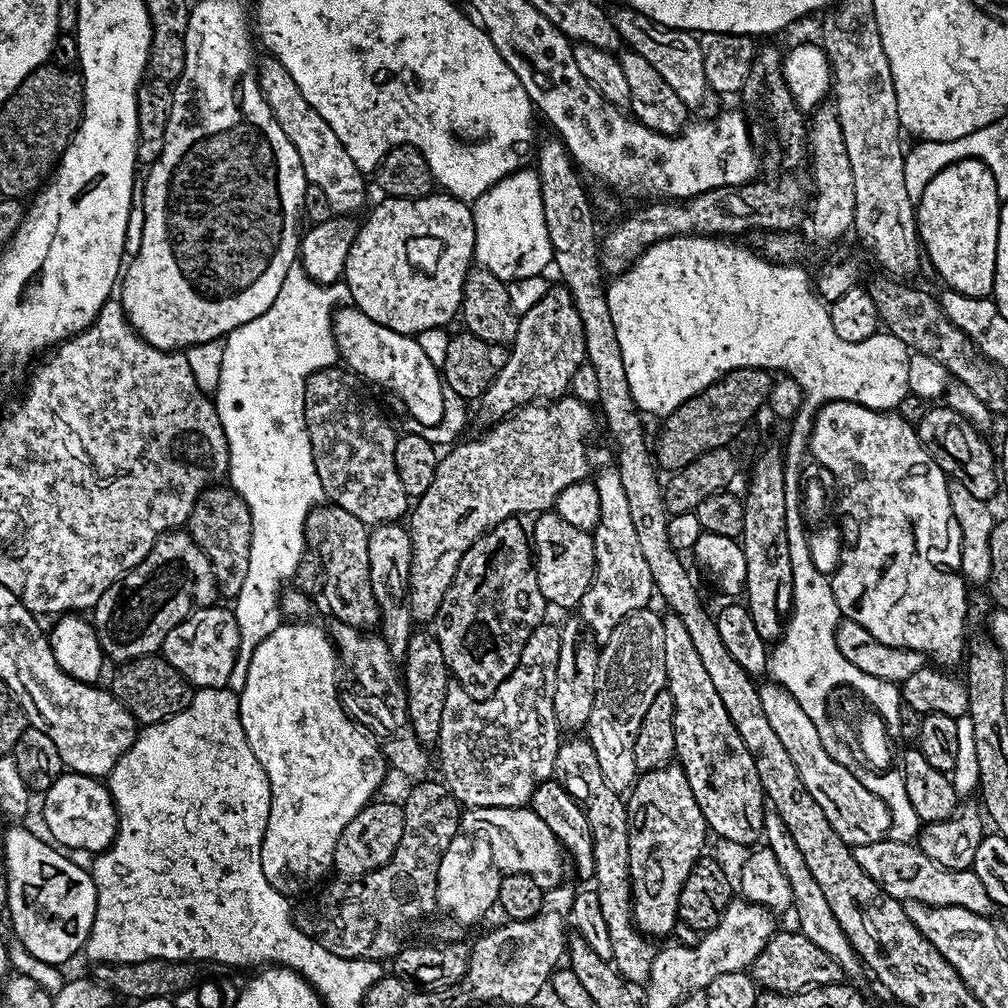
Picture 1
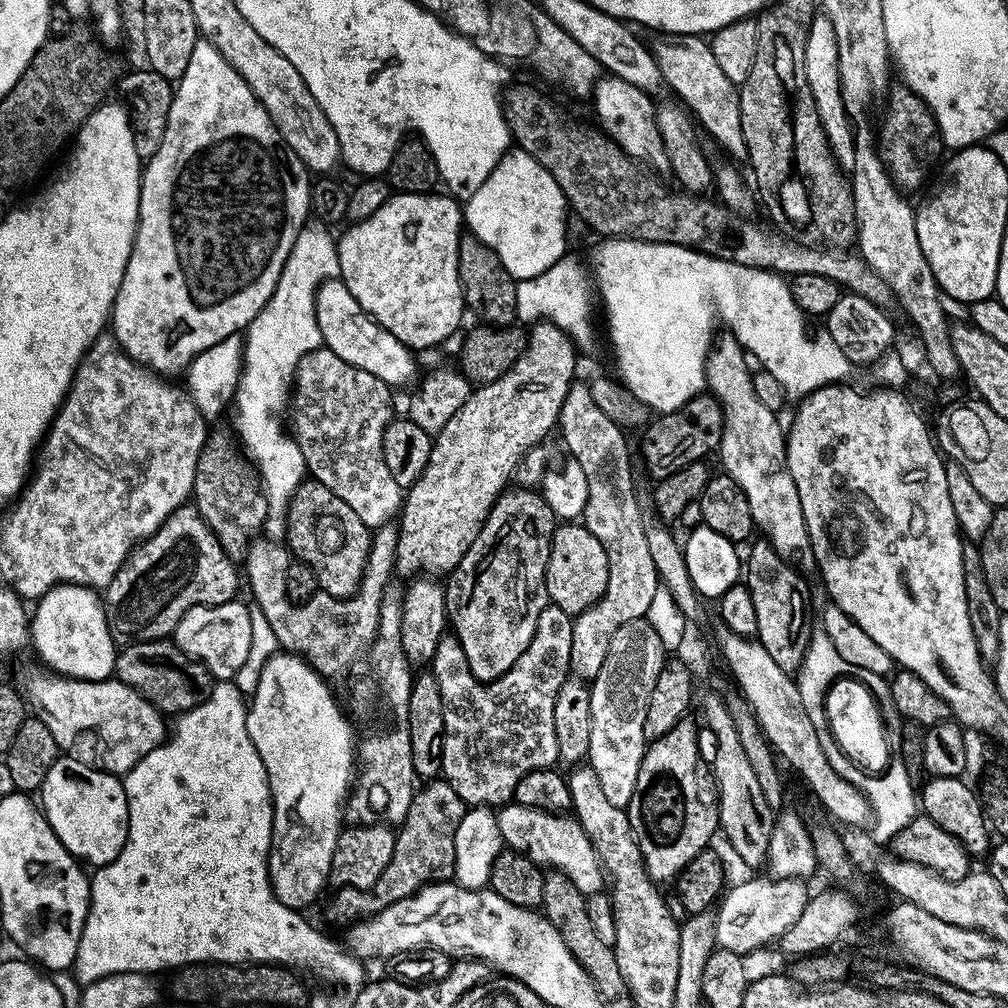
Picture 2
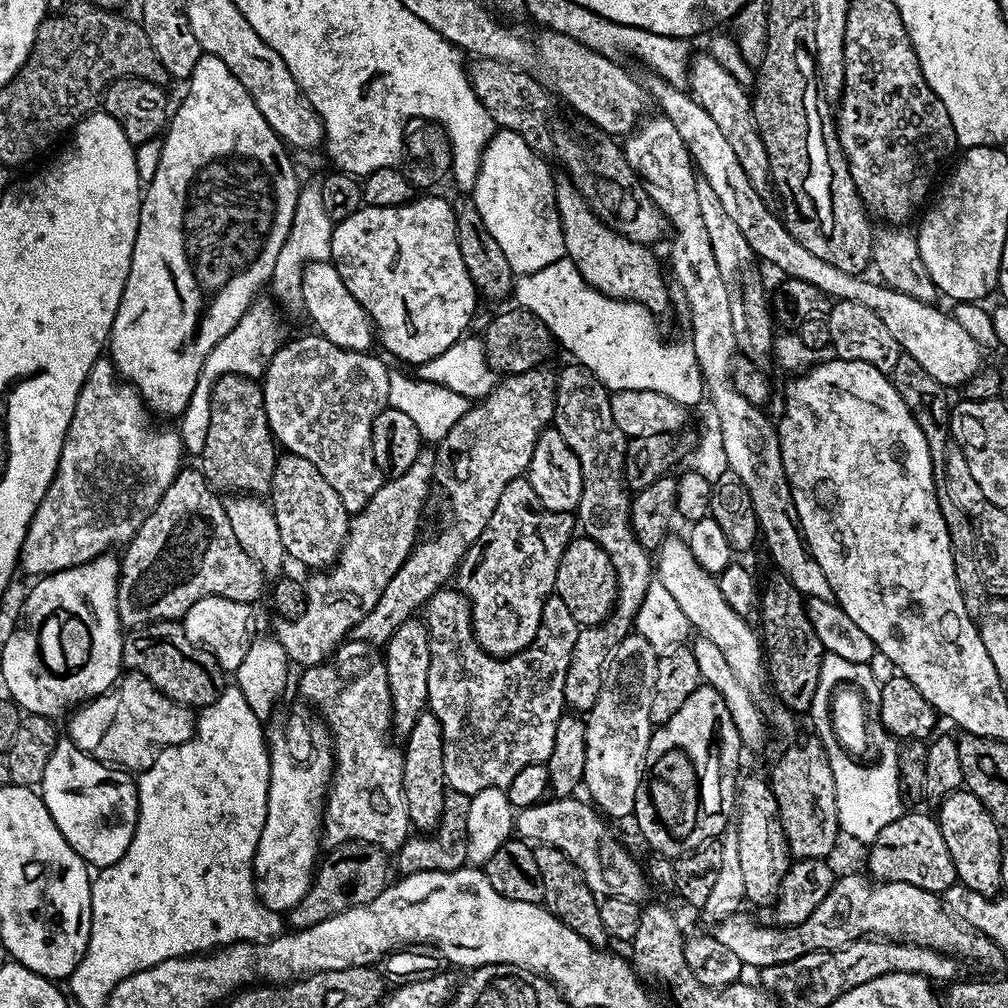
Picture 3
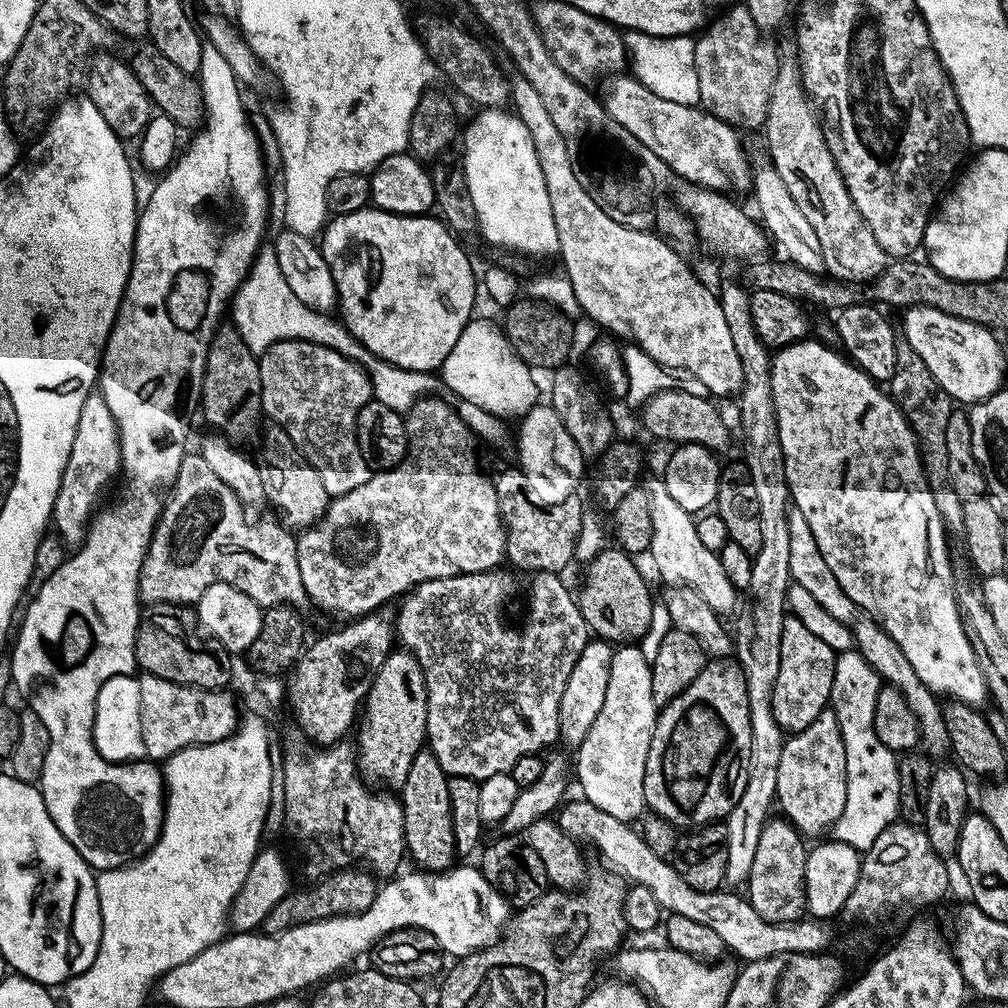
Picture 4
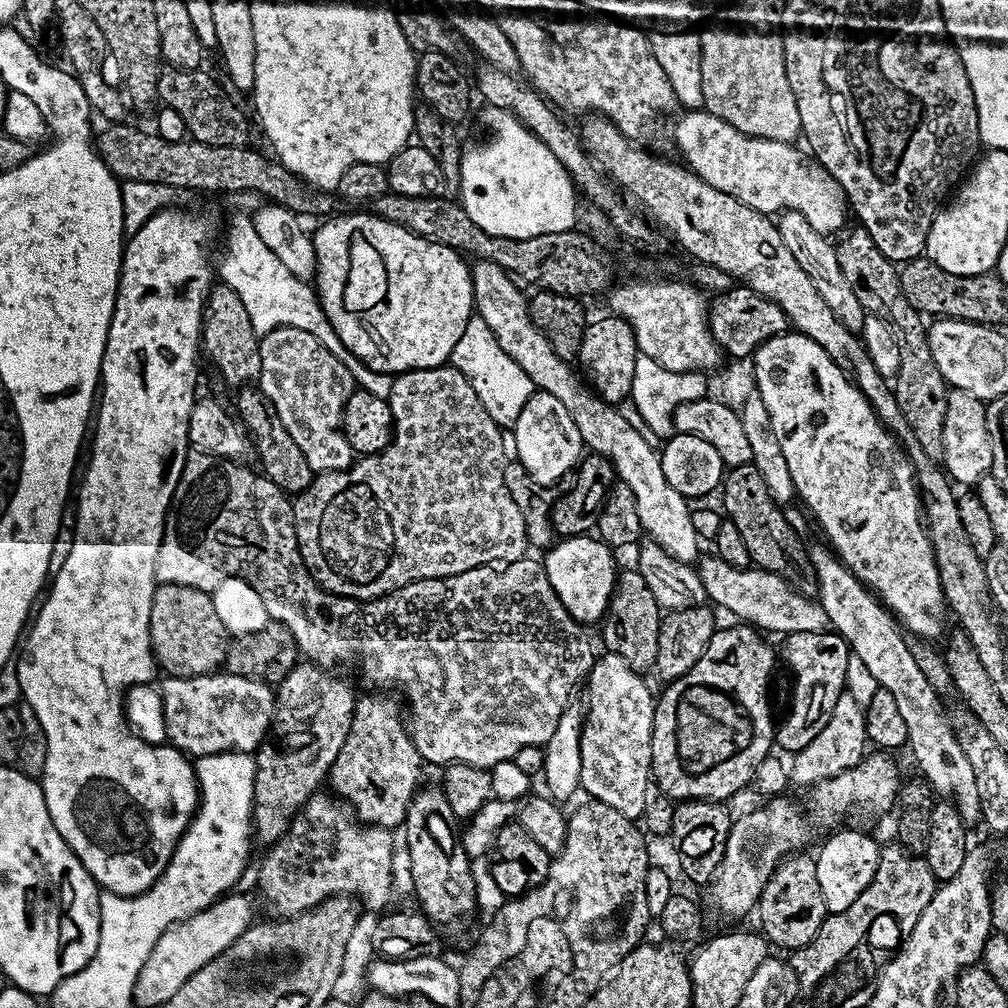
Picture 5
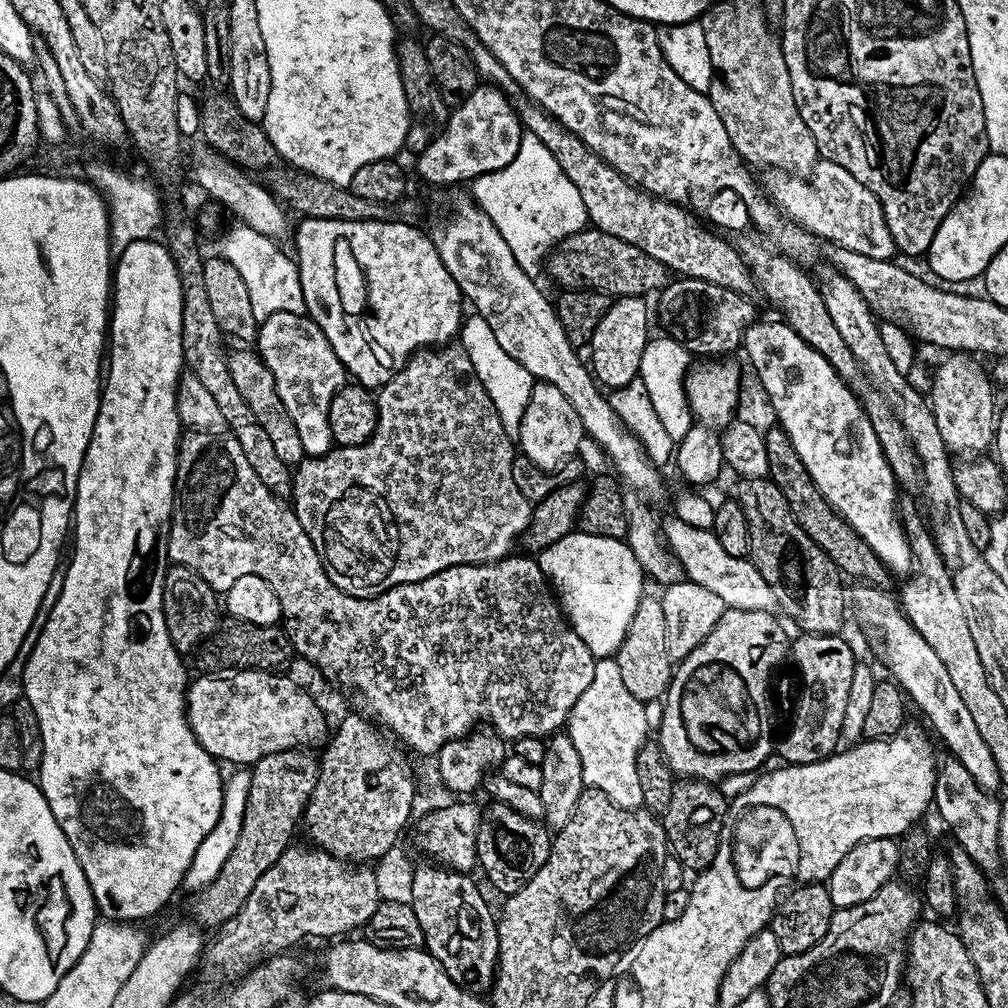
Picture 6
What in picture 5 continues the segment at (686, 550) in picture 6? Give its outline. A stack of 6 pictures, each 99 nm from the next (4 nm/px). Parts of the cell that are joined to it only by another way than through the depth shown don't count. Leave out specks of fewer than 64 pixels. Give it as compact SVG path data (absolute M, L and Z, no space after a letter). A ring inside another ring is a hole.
M709 554L704 561L702 560L699 561L698 571L700 580L704 583L708 600L717 609L719 609L718 607L725 608L730 615L737 616L740 619L737 621L748 626L755 626L765 633L801 632L802 634L818 634L829 631L828 615L824 607L820 605L819 599L796 591L778 574L765 572L763 568L755 566L735 568L726 562L722 562L719 556L715 554Z

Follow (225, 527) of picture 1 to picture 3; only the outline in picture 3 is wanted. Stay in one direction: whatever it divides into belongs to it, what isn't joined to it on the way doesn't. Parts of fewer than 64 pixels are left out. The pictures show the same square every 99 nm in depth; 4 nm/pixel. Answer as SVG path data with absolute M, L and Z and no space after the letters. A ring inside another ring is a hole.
M223 376L210 394L210 430L198 460L213 489L233 488L236 494L268 494L278 459L278 446L264 409L263 387L251 376Z

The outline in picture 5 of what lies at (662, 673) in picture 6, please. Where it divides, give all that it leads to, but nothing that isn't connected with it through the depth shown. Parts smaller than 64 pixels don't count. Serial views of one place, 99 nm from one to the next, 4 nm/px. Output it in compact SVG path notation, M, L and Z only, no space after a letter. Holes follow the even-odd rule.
M632 570L632 572L621 571L616 578L616 589L612 592L612 600L608 603L608 611L602 621L602 627L604 627L604 648L609 652L618 654L618 658L625 660L627 664L638 673L644 674L655 665L656 655L658 654L658 630L660 629L660 621L662 619L662 609L658 601L654 598L654 594L650 594L650 586L646 586L646 578L642 578L642 574L638 570Z

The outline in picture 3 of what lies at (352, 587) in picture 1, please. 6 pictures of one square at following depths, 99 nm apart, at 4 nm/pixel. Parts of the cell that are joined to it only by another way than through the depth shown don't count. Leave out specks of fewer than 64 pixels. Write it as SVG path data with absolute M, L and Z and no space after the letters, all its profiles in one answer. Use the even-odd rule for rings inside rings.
M281 455L272 479L270 505L277 519L281 546L291 559L293 556L298 563L312 568L308 570L324 570L335 564L348 539L350 513L342 506L334 486L318 474L314 462L306 462L301 456Z

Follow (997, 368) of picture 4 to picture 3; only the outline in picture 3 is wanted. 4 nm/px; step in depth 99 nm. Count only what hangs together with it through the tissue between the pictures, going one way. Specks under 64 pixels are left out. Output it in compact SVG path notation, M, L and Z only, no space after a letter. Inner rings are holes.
M645 73L644 76L639 77L640 84L648 93L649 99L658 104L657 108L664 116L670 118L670 122L677 127L678 134L681 135L682 140L686 142L687 150L691 155L693 163L701 177L710 182L713 187L714 194L721 200L722 207L725 208L726 214L736 223L738 230L746 237L746 242L749 243L750 248L754 250L757 259L763 263L770 263L778 268L787 279L802 280L810 282L811 285L818 286L820 290L836 300L856 301L874 310L878 314L878 318L882 318L885 323L886 330L893 335L894 340L898 342L903 353L914 358L916 362L924 370L926 374L930 374L932 378L940 385L947 388L959 388L966 381L979 371L983 365L984 359L980 352L980 346L977 340L970 334L969 330L956 319L948 316L946 313L938 310L938 306L933 303L920 301L912 296L908 296L900 291L876 281L875 279L868 280L856 274L846 272L840 268L841 265L837 263L832 264L825 262L822 258L817 258L811 254L810 250L806 250L804 246L785 226L783 219L776 213L770 210L769 206L764 202L765 197L763 193L754 189L753 183L747 177L745 170L738 163L738 158L735 157L734 150L731 149L730 142L723 137L722 130L715 124L714 118L706 113L700 103L698 103L691 93L685 89L675 87L672 83L666 82L661 76L652 73Z

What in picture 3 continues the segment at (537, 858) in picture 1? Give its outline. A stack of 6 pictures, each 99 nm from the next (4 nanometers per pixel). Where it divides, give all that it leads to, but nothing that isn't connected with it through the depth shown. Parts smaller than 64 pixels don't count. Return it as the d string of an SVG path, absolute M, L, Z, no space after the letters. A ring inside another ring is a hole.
M548 798L519 809L514 816L515 835L537 845L549 844L562 850L562 854L576 863L597 897L625 896L628 900L647 901L650 884L641 865L636 865L622 849L616 848L611 830L604 825L605 817L591 803L583 804L576 799Z

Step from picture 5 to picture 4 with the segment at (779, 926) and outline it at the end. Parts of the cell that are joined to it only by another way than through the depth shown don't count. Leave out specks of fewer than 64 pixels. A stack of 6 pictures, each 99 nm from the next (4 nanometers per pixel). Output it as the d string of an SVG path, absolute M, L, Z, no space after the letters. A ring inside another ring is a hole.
M769 818L764 824L762 836L758 838L758 850L754 850L754 866L750 866L750 874L746 881L747 900L768 923L790 924L799 921L806 912L804 899L804 871L808 861L808 852L804 848L802 839L792 821L787 818Z

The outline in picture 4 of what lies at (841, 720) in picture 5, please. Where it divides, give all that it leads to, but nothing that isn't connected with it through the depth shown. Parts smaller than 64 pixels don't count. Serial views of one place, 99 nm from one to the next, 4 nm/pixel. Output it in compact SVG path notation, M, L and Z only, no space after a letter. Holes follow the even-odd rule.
M824 711L806 730L785 739L782 762L778 762L776 800L801 837L825 835L838 822L846 806L846 746L835 712Z

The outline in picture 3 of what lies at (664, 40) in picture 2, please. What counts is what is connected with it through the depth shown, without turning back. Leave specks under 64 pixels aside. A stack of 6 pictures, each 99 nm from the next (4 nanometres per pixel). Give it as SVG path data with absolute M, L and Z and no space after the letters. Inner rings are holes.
M704 54L704 56L693 55L691 57L687 87L693 99L714 118L715 124L722 130L723 137L730 142L739 165L750 178L754 189L763 194L767 193L770 188L768 155L756 129L756 119L752 113L752 98L746 91L745 85L739 84L712 55Z

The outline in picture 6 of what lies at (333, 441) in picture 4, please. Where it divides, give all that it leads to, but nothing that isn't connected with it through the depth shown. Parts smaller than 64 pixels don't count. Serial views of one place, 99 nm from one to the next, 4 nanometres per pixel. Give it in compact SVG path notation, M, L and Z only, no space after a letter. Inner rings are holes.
M279 312L270 314L270 318L259 321L254 348L270 370L270 374L274 374L274 386L278 390L278 398L282 402L286 414L290 414L290 422L294 422L294 430L298 430L298 438L302 441L305 457L324 456L327 452L331 452L334 445L330 434L328 411L334 394L338 394L338 390L346 383L346 373L342 362L334 354L326 334L322 334L320 327L307 314L299 316L298 314Z

